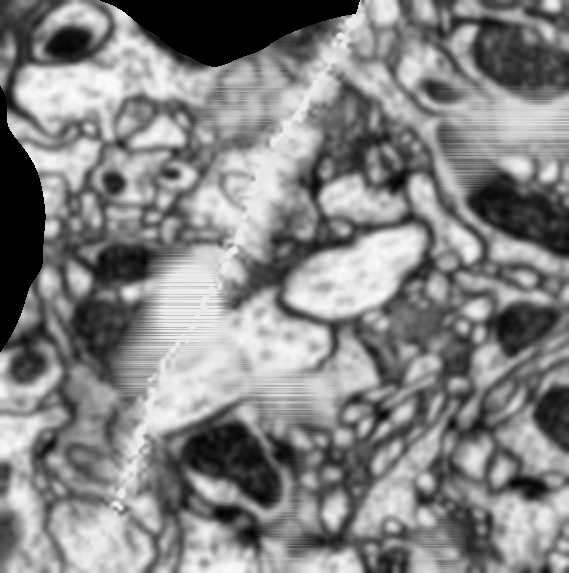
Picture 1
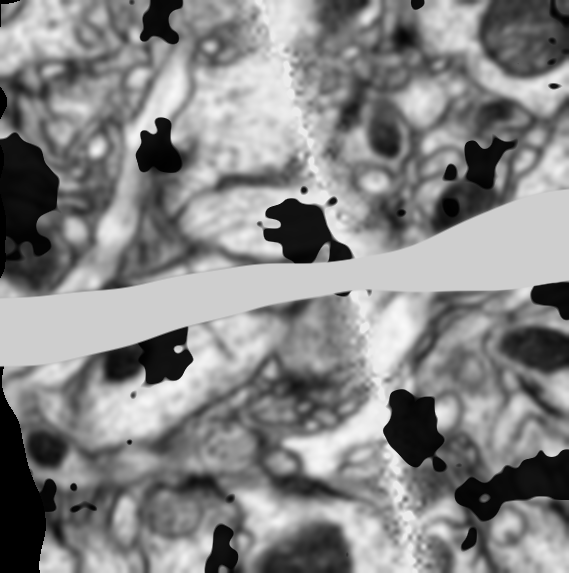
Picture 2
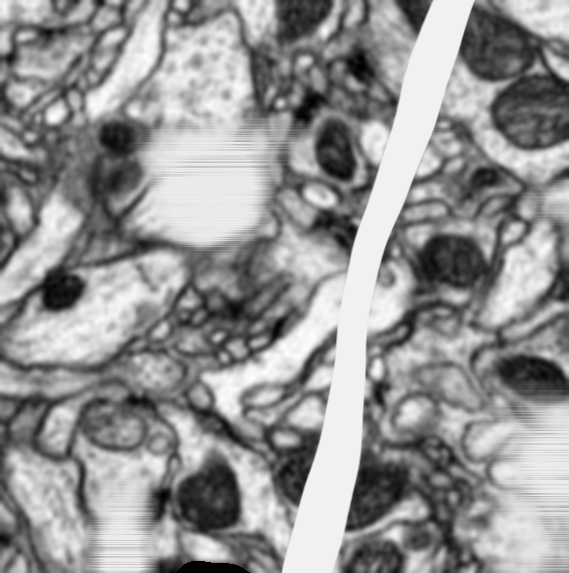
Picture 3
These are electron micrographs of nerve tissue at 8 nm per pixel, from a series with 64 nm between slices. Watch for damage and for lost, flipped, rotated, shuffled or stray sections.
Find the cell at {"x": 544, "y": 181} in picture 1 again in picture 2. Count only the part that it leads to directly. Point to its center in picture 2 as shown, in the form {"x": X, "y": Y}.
{"x": 456, "y": 83}

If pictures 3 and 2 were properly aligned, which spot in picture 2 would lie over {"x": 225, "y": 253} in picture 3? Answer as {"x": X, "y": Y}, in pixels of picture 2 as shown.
{"x": 304, "y": 316}

